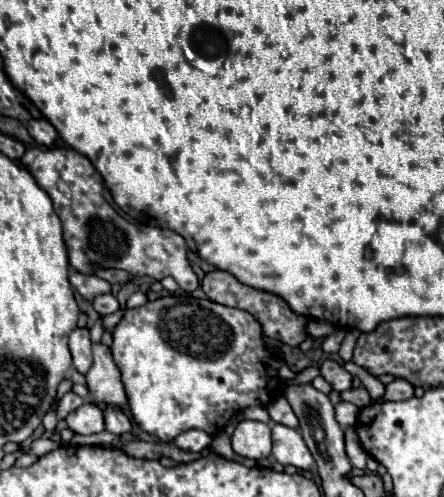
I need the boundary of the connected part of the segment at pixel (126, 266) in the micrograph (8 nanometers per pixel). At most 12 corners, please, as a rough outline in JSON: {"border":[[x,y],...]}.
{"border":[[67,148],[21,162],[53,200],[75,272],[119,268],[185,292],[199,280],[185,240],[135,226]]}

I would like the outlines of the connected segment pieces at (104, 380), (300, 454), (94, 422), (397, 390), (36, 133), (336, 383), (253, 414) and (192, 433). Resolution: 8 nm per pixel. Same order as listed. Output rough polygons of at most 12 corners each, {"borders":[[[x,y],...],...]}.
{"borders":[[[93,344],[89,402],[125,406],[109,346]],[[273,426],[271,456],[299,470],[313,468],[313,456],[295,428]],[[83,404],[65,418],[75,434],[105,430],[103,412]],[[397,378],[387,386],[385,400],[409,400],[415,388]],[[31,120],[27,130],[41,146],[53,146],[57,130],[47,120]],[[335,360],[321,364],[333,390],[351,390],[353,376]],[[263,406],[245,408],[247,420],[271,422]],[[187,430],[173,444],[179,450],[201,452],[211,444],[203,430]]]}

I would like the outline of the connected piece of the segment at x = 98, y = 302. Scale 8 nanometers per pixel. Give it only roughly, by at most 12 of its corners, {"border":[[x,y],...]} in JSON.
{"border":[[113,294],[97,296],[93,308],[99,316],[109,316],[119,310]]}

